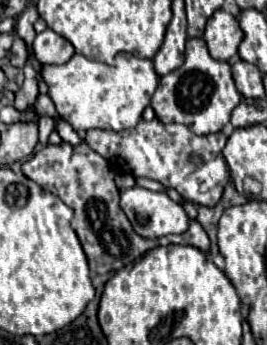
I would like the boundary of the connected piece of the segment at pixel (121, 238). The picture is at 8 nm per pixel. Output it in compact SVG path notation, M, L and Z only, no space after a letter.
M85 142L71 146L71 144L47 144L43 150L35 152L29 160L21 164L21 170L27 178L37 182L43 190L59 196L69 208L75 210L75 218L71 220L71 228L79 236L79 242L87 254L89 268L95 274L117 272L129 264L133 264L141 254L155 246L168 246L169 244L183 244L195 246L203 252L209 252L209 238L197 220L190 222L189 230L185 234L173 234L161 238L143 238L127 220L125 212L119 206L119 190L115 186L115 170L111 164L93 152Z

